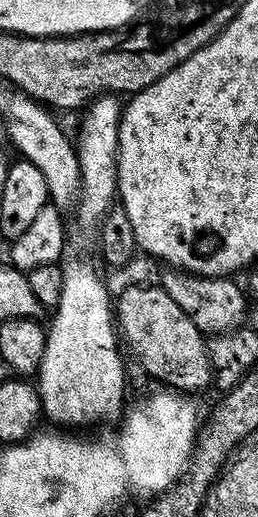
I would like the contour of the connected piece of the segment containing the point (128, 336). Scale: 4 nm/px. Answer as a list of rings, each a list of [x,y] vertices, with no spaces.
[[[136,285],[118,297],[118,321],[122,326],[122,337],[125,342],[132,344],[132,353],[140,360],[140,365],[152,377],[161,381],[161,386],[185,395],[197,395],[212,381],[212,357],[208,354],[209,342],[199,327],[170,299],[170,295],[162,287],[147,289],[144,285]]]

